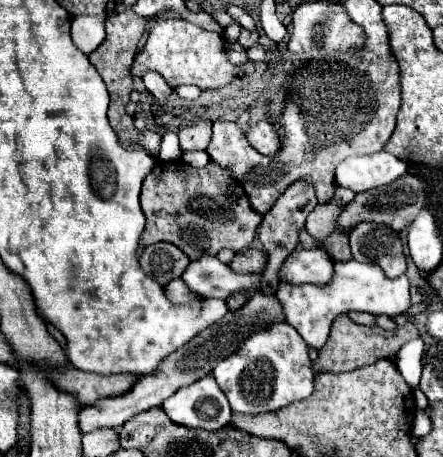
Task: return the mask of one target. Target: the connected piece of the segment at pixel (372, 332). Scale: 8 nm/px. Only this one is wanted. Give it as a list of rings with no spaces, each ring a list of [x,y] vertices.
[[[340,315],[334,319],[332,323],[332,331],[330,337],[326,341],[326,345],[318,351],[318,359],[312,363],[312,371],[314,373],[324,373],[324,371],[354,371],[358,367],[376,363],[378,359],[392,359],[400,347],[412,339],[418,339],[418,329],[414,323],[406,321],[406,325],[396,327],[394,331],[386,331],[378,325],[372,327],[364,327],[358,325],[354,321],[350,321],[346,315]]]

